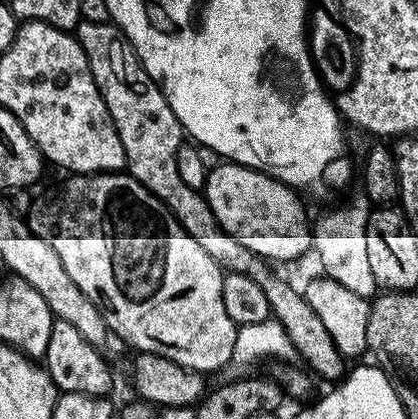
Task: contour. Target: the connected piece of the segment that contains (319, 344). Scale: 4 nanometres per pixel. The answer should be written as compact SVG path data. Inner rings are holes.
M81 20L77 24L75 36L87 55L91 75L103 95L103 103L107 103L107 111L115 123L115 131L119 131L119 139L125 152L125 169L129 176L143 183L147 191L155 194L173 212L183 231L187 231L187 235L191 235L191 239L195 239L195 243L199 243L199 247L203 247L203 251L207 251L207 255L211 255L211 259L215 259L222 270L247 275L255 279L259 287L263 287L267 303L271 303L272 316L286 329L291 343L297 349L297 357L306 361L304 364L310 374L318 378L321 376L328 383L342 380L347 372L347 358L338 351L330 331L327 331L319 315L312 309L304 292L300 288L292 289L283 278L276 277L269 270L272 268L264 257L243 247L239 239L223 231L204 192L187 187L187 183L179 179L177 152L183 144L181 124L175 111L171 111L171 103L167 103L161 88L154 83L151 75L147 75L139 55L126 39L125 32L112 23L96 25Z

